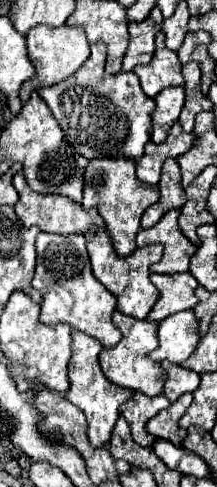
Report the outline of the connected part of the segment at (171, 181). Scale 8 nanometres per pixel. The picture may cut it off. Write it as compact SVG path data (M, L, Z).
M166 159L162 165L162 179L158 183L160 187L160 199L150 205L150 209L142 215L142 227L152 227L160 221L160 217L170 209L180 209L186 203L186 195L182 189L182 173L176 159Z

